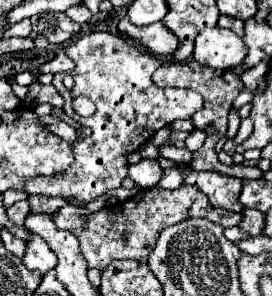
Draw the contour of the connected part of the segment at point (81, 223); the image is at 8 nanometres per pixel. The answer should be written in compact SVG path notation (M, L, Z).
M155 185L151 189L143 189L137 197L109 205L97 213L87 213L85 209L65 205L55 213L53 221L59 229L67 229L79 239L81 253L89 267L105 269L113 259L135 259L139 263L147 263L147 257L153 251L153 243L157 243L157 235L165 227L171 227L173 223L185 221L189 217L205 217L213 223L219 223L221 227L233 227L241 221L241 213L217 211L217 207L213 207L209 199L197 191L197 187L189 185L181 185L175 191Z

